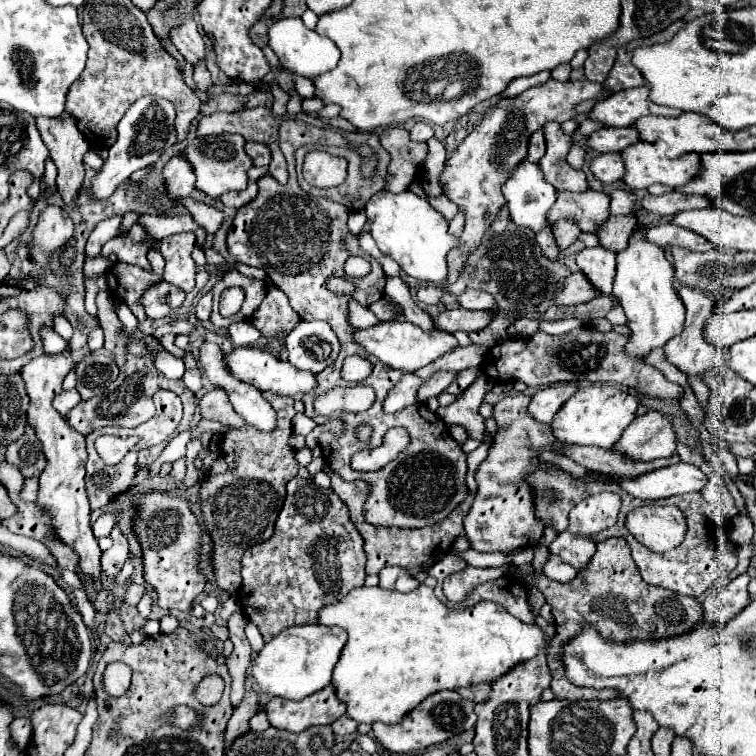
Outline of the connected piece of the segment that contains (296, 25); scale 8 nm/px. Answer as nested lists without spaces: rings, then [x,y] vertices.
[[[280,18],[280,20],[276,20],[268,30],[268,38],[270,38],[268,46],[280,58],[282,68],[294,70],[296,74],[300,74],[304,78],[312,78],[312,76],[318,76],[318,74],[332,70],[340,58],[340,50],[332,44],[332,40],[316,34],[314,30],[308,30],[304,26],[302,18]]]

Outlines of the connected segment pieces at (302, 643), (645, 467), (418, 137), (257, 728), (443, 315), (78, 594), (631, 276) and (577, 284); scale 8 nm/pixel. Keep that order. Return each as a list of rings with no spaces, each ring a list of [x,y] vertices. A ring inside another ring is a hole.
[[[318,624],[292,626],[266,642],[264,648],[254,656],[252,678],[260,692],[266,696],[278,696],[286,700],[302,700],[316,690],[330,684],[330,676],[338,656],[346,644],[346,632],[342,628],[324,628]]]
[[[554,444],[556,450],[562,450],[564,456],[568,456],[570,460],[574,460],[576,464],[584,466],[586,470],[592,472],[600,472],[606,476],[618,476],[618,478],[636,478],[644,472],[652,472],[670,464],[676,464],[680,458],[672,456],[672,458],[658,458],[652,462],[634,462],[628,460],[626,456],[620,456],[616,452],[608,452],[604,448],[594,448],[594,446],[562,446],[562,444]]]
[[[416,122],[414,128],[410,130],[410,140],[414,140],[414,142],[428,142],[432,136],[434,136],[434,132],[428,122]]]
[[[266,712],[254,714],[254,716],[250,718],[250,730],[254,730],[254,732],[264,732],[268,726],[270,726],[270,724],[268,724],[268,718],[266,718]]]
[[[454,308],[454,310],[446,310],[440,312],[434,320],[434,326],[444,330],[444,332],[474,332],[474,330],[482,330],[488,326],[488,322],[492,320],[494,312],[474,312],[474,310],[464,310],[464,308]]]
[[[70,587],[70,591],[77,601],[78,609],[83,617],[83,621],[89,626],[91,630],[94,630],[95,610],[92,604],[88,601],[85,591],[83,589],[72,587]]]
[[[634,232],[626,250],[618,252],[618,270],[614,278],[614,296],[620,300],[626,312],[626,326],[630,328],[630,340],[626,354],[644,360],[650,350],[664,348],[668,340],[682,332],[684,304],[674,288],[674,268],[666,260],[664,250],[656,244],[648,244],[644,236]]]
[[[574,272],[566,278],[566,284],[560,292],[560,298],[552,298],[538,305],[537,309],[540,313],[548,310],[550,306],[572,306],[572,304],[582,304],[592,300],[594,296],[598,296],[598,292],[592,288],[592,284],[586,280],[586,276],[582,272]]]

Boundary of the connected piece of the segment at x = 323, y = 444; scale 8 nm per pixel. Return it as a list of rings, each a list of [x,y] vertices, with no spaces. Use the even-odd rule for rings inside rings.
[[[372,360],[374,370],[372,374],[358,382],[364,386],[372,386],[376,392],[376,402],[370,410],[362,414],[350,414],[352,418],[346,420],[346,432],[344,436],[334,438],[330,432],[320,436],[320,448],[326,458],[326,462],[332,466],[336,474],[340,474],[344,480],[362,480],[368,484],[368,498],[364,502],[364,518],[372,526],[394,526],[394,528],[424,528],[436,522],[442,522],[444,516],[450,516],[462,500],[468,496],[466,486],[466,454],[456,444],[456,440],[450,436],[446,424],[430,410],[423,410],[423,404],[415,404],[398,412],[386,414],[382,412],[382,404],[390,388],[402,378],[402,370],[386,368],[380,360]],[[368,424],[372,428],[372,436],[362,442],[356,436],[356,428]],[[404,426],[410,434],[410,444],[404,448],[404,454],[396,458],[396,470],[378,470],[378,472],[354,472],[350,468],[350,456],[358,450],[364,450],[368,446],[378,446],[378,440],[384,436],[388,428]]]

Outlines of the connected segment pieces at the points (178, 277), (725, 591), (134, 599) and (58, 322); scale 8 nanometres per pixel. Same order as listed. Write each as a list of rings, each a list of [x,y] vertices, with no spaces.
[[[188,232],[188,234],[176,234],[170,238],[164,238],[158,246],[158,250],[166,258],[164,280],[182,288],[186,294],[192,292],[192,288],[194,288],[196,264],[190,256],[194,242],[196,242],[196,236],[192,232]]]
[[[742,574],[736,580],[728,582],[722,590],[708,592],[706,600],[702,602],[704,608],[702,620],[706,620],[706,624],[726,624],[726,620],[738,616],[738,612],[746,608],[746,604],[750,604],[748,590],[746,590],[748,582],[750,576]]]
[[[128,584],[128,586],[126,586],[126,592],[124,592],[124,604],[128,604],[128,606],[138,606],[142,594],[144,594],[144,586]]]
[[[64,316],[54,317],[54,328],[53,329],[66,341],[69,341],[72,337],[73,328]]]

